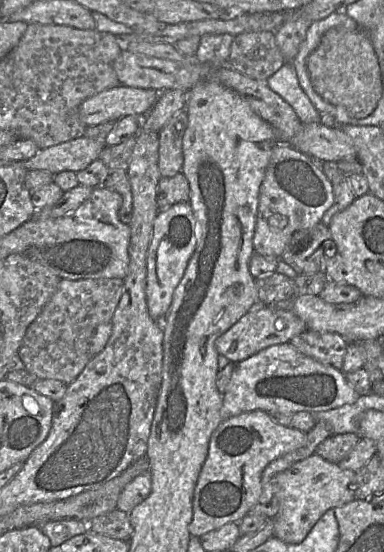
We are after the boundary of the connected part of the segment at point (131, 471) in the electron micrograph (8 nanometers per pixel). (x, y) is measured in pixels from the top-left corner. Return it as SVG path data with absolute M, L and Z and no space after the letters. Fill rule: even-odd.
M146 455L133 462L122 473L100 487L73 495L63 501L66 518L89 522L116 509L117 500L124 487L135 477L149 472L150 463Z

